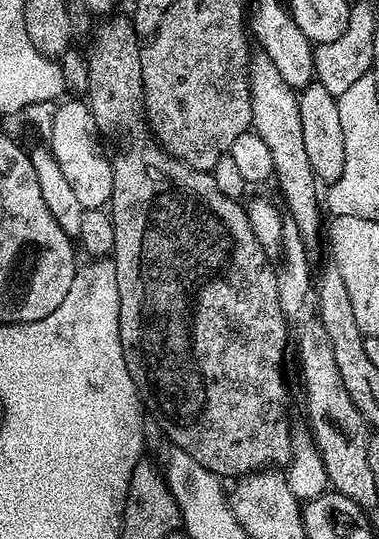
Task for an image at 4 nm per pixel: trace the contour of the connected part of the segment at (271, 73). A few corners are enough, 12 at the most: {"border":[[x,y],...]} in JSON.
{"border":[[262,51],[250,58],[251,129],[303,240],[321,197],[305,155],[296,90]]}

